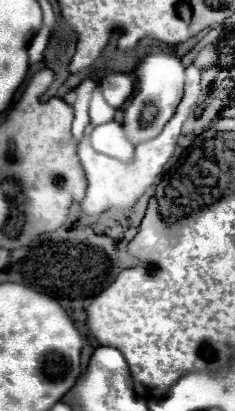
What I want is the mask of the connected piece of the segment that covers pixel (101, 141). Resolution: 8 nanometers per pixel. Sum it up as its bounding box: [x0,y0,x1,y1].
[90,122,134,160]

